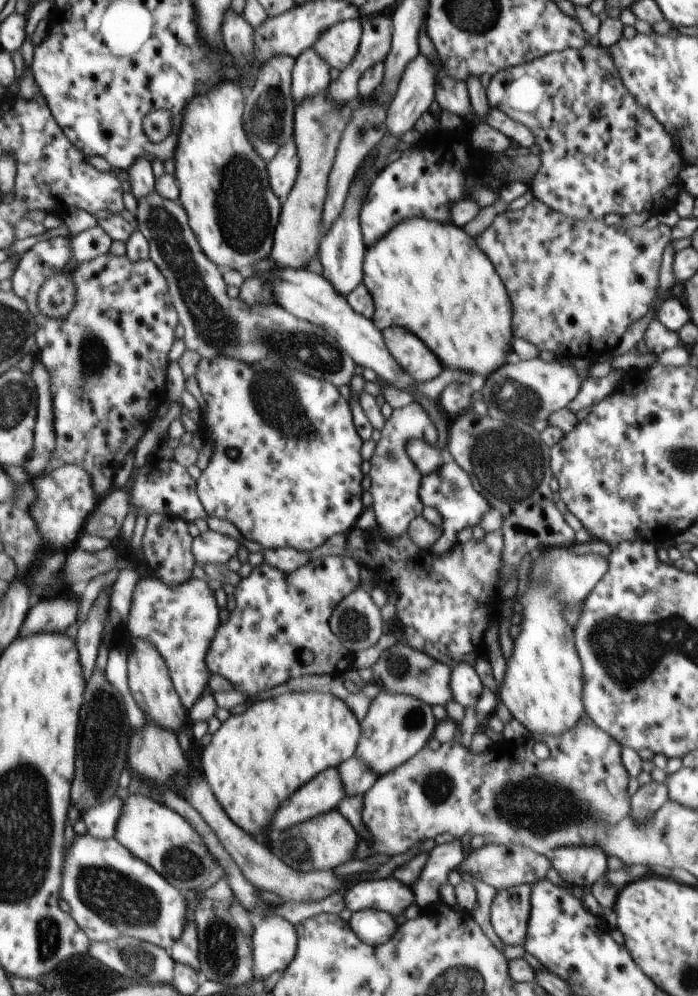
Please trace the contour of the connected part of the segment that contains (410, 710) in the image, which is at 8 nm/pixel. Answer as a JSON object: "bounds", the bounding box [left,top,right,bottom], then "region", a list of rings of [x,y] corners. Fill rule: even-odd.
{"bounds":[352,689,437,775],"region":[[[381,689],[359,724],[360,737],[352,757],[369,767],[374,775],[390,774],[427,746],[437,722],[431,707],[418,698]]]}

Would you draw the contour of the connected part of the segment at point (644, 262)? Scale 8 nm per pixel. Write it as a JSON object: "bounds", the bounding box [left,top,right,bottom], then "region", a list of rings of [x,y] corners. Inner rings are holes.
{"bounds":[476,199,672,362],"region":[[[533,199],[522,210],[506,211],[496,216],[496,219],[490,224],[490,227],[480,234],[476,239],[478,247],[486,254],[486,257],[492,262],[496,273],[500,276],[504,287],[506,288],[511,308],[512,316],[512,333],[515,338],[525,339],[527,342],[534,344],[539,351],[550,351],[556,355],[566,357],[585,357],[589,362],[600,361],[605,357],[612,357],[616,353],[618,344],[621,342],[626,330],[641,320],[653,306],[658,302],[659,290],[659,271],[661,270],[664,250],[669,246],[672,240],[672,230],[663,223],[658,224],[653,230],[648,230],[644,226],[632,226],[624,228],[620,224],[607,226],[604,220],[577,220],[565,215],[559,214],[558,211],[548,209],[542,202]]]}

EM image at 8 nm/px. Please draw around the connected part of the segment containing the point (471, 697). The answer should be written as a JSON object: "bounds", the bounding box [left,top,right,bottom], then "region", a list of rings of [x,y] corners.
{"bounds":[449,662,484,708],"region":[[[462,662],[451,669],[449,688],[452,699],[466,708],[477,704],[484,686],[475,668]]]}

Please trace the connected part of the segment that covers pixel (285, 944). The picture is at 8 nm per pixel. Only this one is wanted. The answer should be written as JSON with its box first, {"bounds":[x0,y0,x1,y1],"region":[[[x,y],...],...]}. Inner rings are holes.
{"bounds":[253,913,297,980],"region":[[[268,913],[254,926],[253,978],[266,980],[273,972],[285,970],[297,950],[297,931],[277,913]]]}

